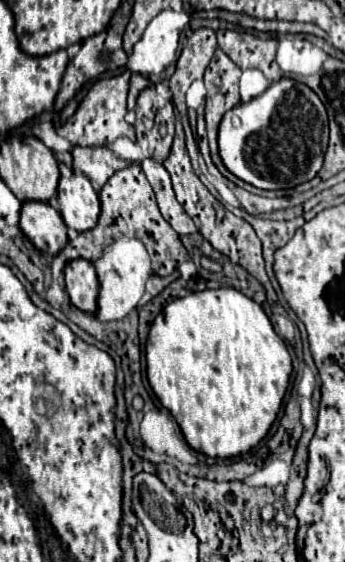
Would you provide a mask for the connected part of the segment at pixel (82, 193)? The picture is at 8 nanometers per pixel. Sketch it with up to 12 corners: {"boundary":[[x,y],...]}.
{"boundary":[[84,173],[58,183],[64,223],[88,231],[100,215],[98,193]]}

